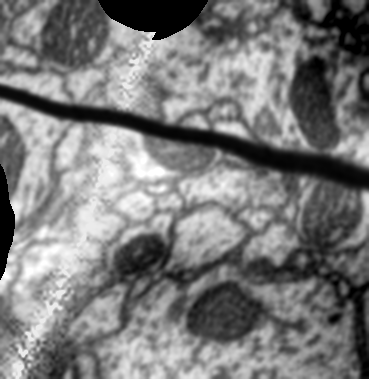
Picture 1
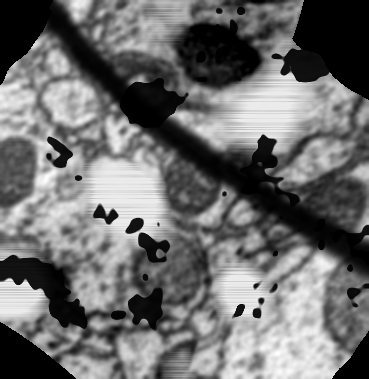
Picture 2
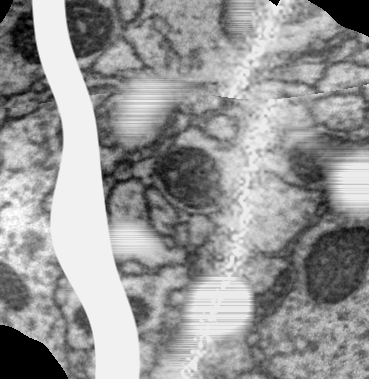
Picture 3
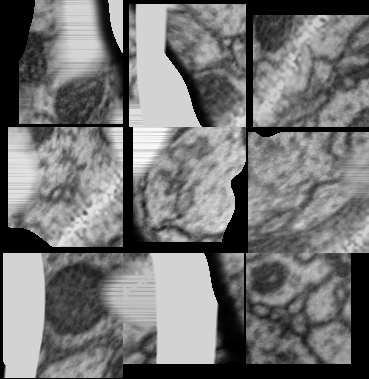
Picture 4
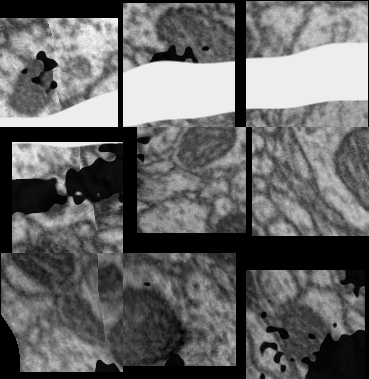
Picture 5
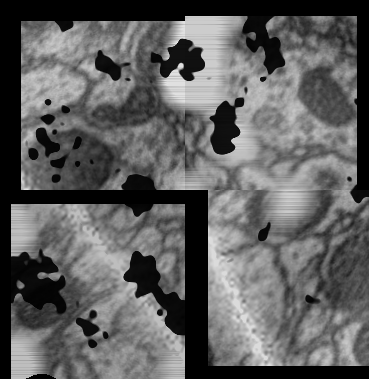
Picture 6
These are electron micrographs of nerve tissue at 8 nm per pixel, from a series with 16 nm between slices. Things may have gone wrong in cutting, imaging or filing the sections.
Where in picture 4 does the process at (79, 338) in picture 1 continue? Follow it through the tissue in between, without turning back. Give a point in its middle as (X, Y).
(330, 197)

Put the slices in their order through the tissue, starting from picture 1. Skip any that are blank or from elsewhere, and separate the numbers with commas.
1, 2, 6, 5, 3, 4

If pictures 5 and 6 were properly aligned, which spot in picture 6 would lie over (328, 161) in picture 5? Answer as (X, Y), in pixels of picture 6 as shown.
(219, 357)

